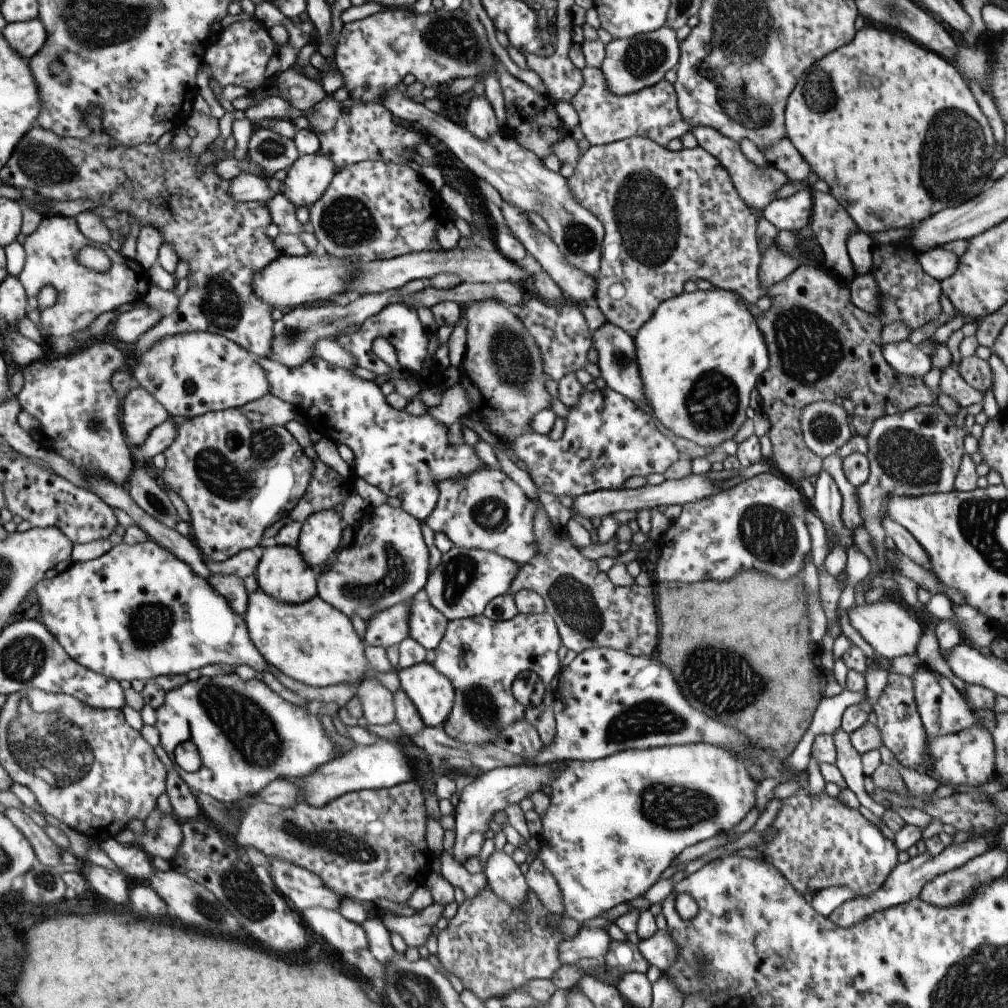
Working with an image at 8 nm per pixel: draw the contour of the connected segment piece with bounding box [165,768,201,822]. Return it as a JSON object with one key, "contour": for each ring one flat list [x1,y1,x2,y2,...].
{"contour":[[176,769,167,771,166,796,170,798,173,815,179,822,194,820,200,814,197,798,190,787,178,776]]}

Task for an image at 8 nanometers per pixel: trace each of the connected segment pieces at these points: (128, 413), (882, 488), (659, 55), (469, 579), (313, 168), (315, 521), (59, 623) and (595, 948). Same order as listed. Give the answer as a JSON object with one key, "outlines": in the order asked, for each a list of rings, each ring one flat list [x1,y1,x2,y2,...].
{"outlines":[[[140,386,126,394,121,412,128,446,142,446,150,432,171,417,150,391]],[[920,405,906,412,896,412,892,416,882,416,872,425,868,438,869,479,857,488,857,496,862,504,862,525,870,538,876,552,876,564,879,572,886,572,886,548,885,538,887,534,882,528,882,516,886,512,886,504,890,496,906,496,906,498,918,498,927,494,940,494,953,491,955,478,958,474,961,458,965,453,964,438,970,429,966,426,960,428,955,422,955,416,947,414,939,405]],[[662,27,646,34,637,34,632,38,612,39,605,45,606,58,600,66,606,78,608,90,614,96,628,96,660,82,668,70,676,68,680,56,680,44,681,42,676,37,676,30,670,27]],[[454,545,448,552,442,553,440,564,429,572,422,595,429,599,438,612,444,614,446,620,482,615,490,600,508,593,520,567,516,562,493,552,463,549]],[[316,153,300,156,287,170,281,193,296,208,309,208,324,196,336,173,336,166,328,156]],[[334,509,322,510,306,518,296,548,308,566,317,571,326,567,328,556,339,550,344,525,342,517]],[[150,538,134,546,116,544,94,560,70,562,65,571,52,579,40,580,33,590,38,596,44,626,66,654,106,678,118,682,149,681,158,676,187,675,192,670,215,664,233,667,244,664,256,672,268,672,269,662,256,650,245,618,230,608,209,581]],[[581,926,578,934,566,939,559,947,562,965,574,965,580,960,594,958,602,961,613,942,605,928,586,928]]]}

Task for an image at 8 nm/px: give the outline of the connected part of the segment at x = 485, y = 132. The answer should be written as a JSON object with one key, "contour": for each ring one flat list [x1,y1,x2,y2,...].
{"contour":[[485,95,473,96,466,108,465,127,480,140,488,140,496,132,502,132,494,115,494,109]]}

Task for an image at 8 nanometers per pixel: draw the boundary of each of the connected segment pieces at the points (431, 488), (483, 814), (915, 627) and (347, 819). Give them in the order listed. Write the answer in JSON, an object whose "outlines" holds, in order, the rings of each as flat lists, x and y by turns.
{"outlines":[[[258,357,256,362,266,372,270,394,293,404,304,416,309,416,310,420,316,420,317,417,322,422,324,436,338,445,346,444,352,450,354,476,360,476,368,484,379,488,386,496,401,500,401,507,421,522,430,516,438,504,438,482,460,480,466,474,474,474,476,470,485,466,485,463,474,454,473,446,468,446,466,443,450,444,447,433,453,431,458,435,456,429,447,429,430,415,412,416,405,410,392,408,386,402,386,396,380,385,364,380,346,368,335,367,318,357,310,358,298,368,288,368,266,357]],[[564,760,546,764,546,766,503,766,483,772,472,782,461,784,462,794,460,803,456,806,456,843,454,844,453,858,460,863,464,863,468,858,474,857,480,853,484,833,489,830,488,823,493,820,493,814,496,811,502,811,508,804,520,803,524,797,540,791,542,784,549,785,553,776,560,772,560,764]],[[881,598,874,604,866,604,864,601,864,604,860,604,860,606,850,607,847,613,850,624,883,658,892,660,898,656,916,655,923,630,918,620,912,618,909,608,902,601,887,598]],[[414,781,386,789,353,791,324,808,301,803,282,809,255,801,243,806,239,820,240,829,234,838,240,848,256,848,268,858,277,857,302,867,316,874,328,891,344,899,357,898,362,903,372,903,378,898,386,898,400,904,408,903,433,872,431,865,435,858,426,842,427,811,422,790]]]}

